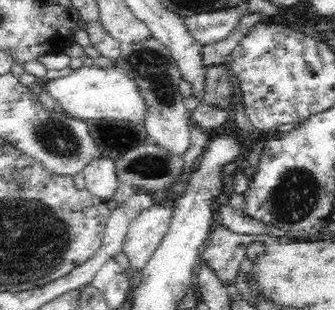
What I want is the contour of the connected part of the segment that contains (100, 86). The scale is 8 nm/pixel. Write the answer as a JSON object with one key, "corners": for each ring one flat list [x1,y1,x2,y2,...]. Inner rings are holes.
{"corners":[[117,64,113,67,82,66,65,77,44,80,42,83,59,109,77,119,113,119,133,127,143,127,150,111,146,97,142,95,134,77]]}

